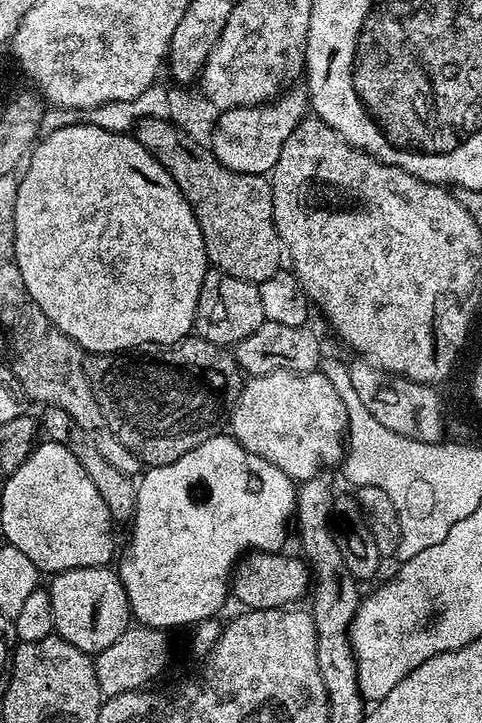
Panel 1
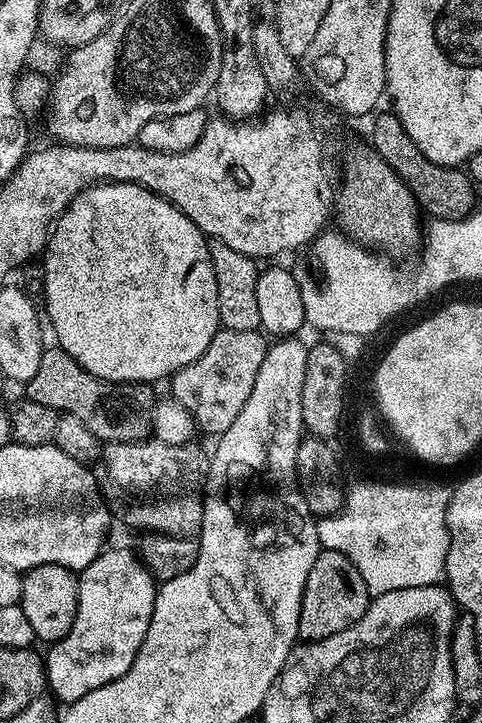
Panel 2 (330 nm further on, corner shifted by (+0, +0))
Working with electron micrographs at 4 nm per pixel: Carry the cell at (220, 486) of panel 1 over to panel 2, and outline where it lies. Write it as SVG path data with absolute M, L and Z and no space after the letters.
M110 548L101 551L100 557L79 573L74 626L46 652L46 684L53 692L51 695L64 706L81 700L90 690L98 690L98 686L106 686L106 682L120 680L122 674L130 670L142 638L146 638L146 630L150 630L157 581L135 551Z

